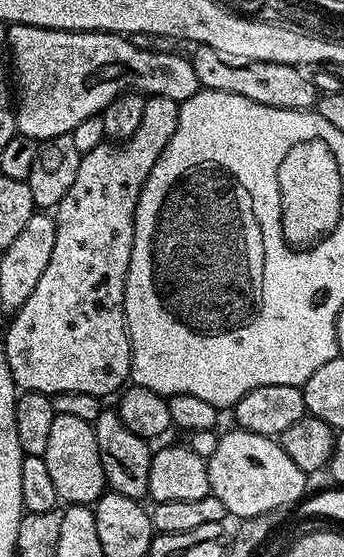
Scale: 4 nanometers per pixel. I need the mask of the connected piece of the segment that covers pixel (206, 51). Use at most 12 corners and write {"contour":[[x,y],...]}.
{"contour":[[191,53],[201,89],[262,106],[308,110],[318,99],[303,67]]}

